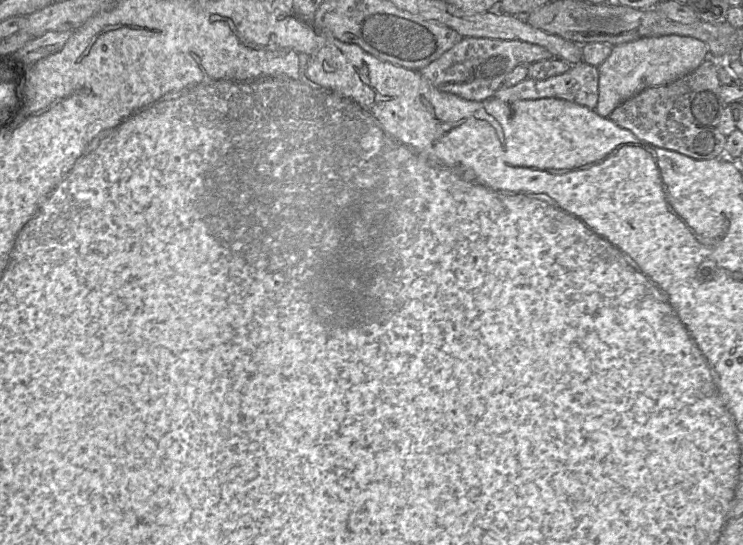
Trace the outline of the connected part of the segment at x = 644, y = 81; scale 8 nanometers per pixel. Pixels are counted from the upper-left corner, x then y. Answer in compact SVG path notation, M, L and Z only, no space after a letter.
M675 34L644 37L614 46L610 56L598 66L599 94L594 111L600 117L609 117L624 101L646 89L678 80L696 70L709 56L712 55L708 46L701 40Z

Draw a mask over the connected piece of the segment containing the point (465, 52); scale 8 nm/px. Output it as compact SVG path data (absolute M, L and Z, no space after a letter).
M463 37L441 57L418 72L442 92L453 94L464 100L483 101L495 95L502 87L506 76L516 66L552 58L554 58L553 55L546 48L524 41Z

